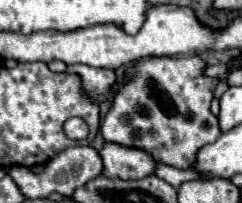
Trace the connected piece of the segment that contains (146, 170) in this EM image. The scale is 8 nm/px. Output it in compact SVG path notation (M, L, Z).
M105 144L101 148L105 170L103 174L121 180L139 180L153 176L159 162L143 148L137 146L121 146L121 144Z

